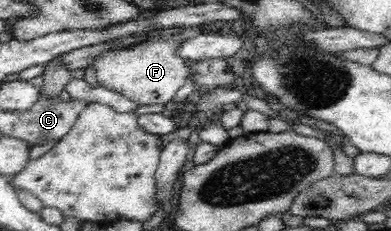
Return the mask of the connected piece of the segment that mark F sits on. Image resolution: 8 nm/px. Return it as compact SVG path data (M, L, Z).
M187 27L182 33L169 39L159 39L144 45L133 45L124 49L113 49L98 56L93 62L97 83L109 90L122 94L139 104L166 104L170 102L177 90L185 84L188 75L187 64L177 57L175 48L187 38L199 34L199 27Z

